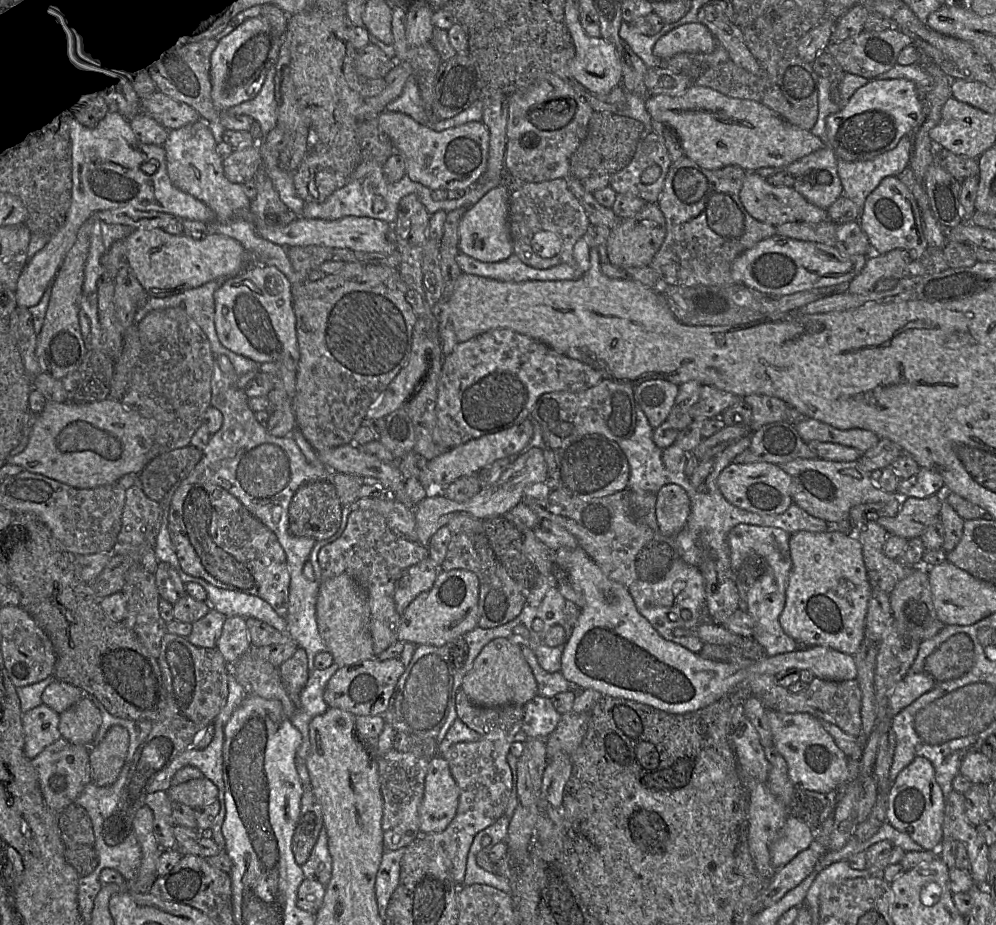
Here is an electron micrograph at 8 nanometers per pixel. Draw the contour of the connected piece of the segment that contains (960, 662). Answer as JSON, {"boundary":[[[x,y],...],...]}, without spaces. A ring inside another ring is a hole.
{"boundary":[[[957,633],[931,653],[924,663],[924,671],[936,682],[957,679],[970,671],[974,664],[974,643],[965,633]]]}

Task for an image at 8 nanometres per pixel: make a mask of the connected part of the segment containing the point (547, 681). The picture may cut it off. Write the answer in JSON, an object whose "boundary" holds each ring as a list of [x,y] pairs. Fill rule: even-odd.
{"boundary":[[[523,646],[522,653],[532,669],[537,682],[539,695],[552,699],[557,694],[572,689],[572,683],[570,683],[561,672],[547,672],[544,670],[539,665],[529,647]]]}

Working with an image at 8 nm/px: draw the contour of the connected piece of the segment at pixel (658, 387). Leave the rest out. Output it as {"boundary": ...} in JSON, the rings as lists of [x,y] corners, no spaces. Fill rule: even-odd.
{"boundary":[[[664,379],[646,380],[634,387],[636,406],[644,412],[653,429],[666,421],[678,390],[678,385]]]}

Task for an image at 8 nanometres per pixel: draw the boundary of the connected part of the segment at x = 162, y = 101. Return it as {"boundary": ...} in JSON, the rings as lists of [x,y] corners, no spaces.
{"boundary":[[[160,91],[143,99],[141,107],[142,112],[150,115],[168,130],[178,129],[202,119],[191,106],[174,100]]]}

